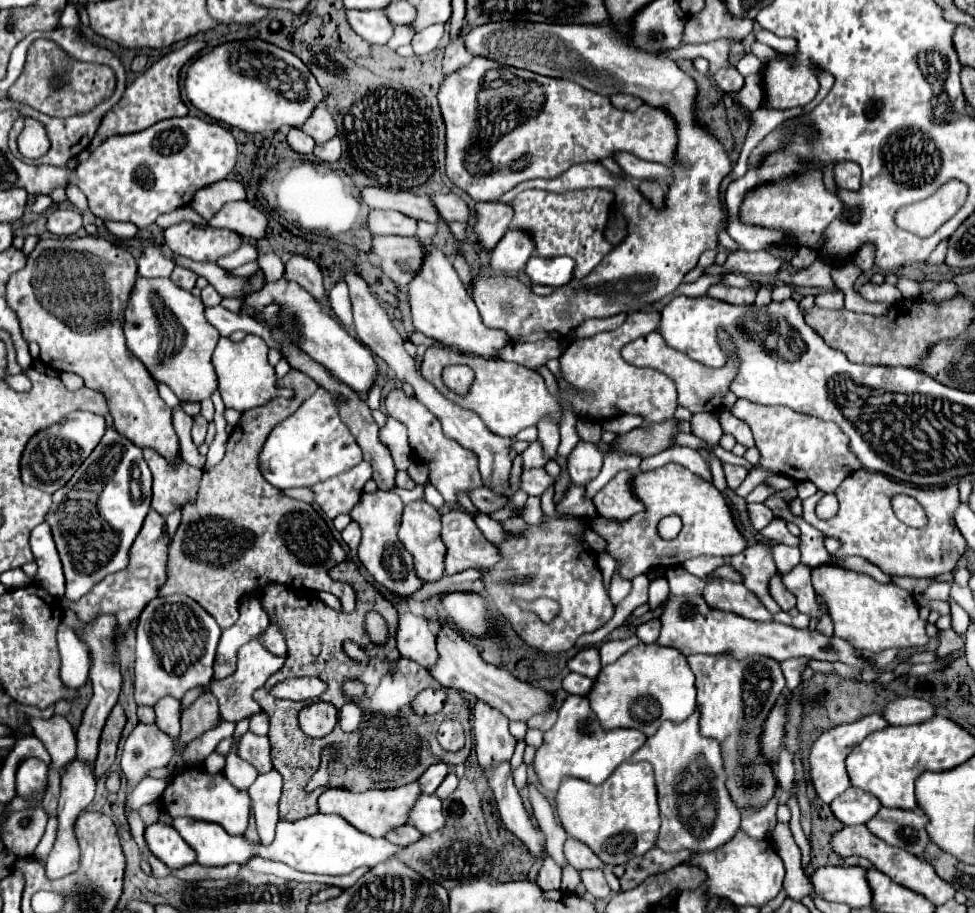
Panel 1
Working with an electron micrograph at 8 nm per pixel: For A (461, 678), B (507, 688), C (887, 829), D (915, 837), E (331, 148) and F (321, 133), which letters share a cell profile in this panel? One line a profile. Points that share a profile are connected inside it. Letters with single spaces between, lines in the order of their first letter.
A B
C D
E
F

